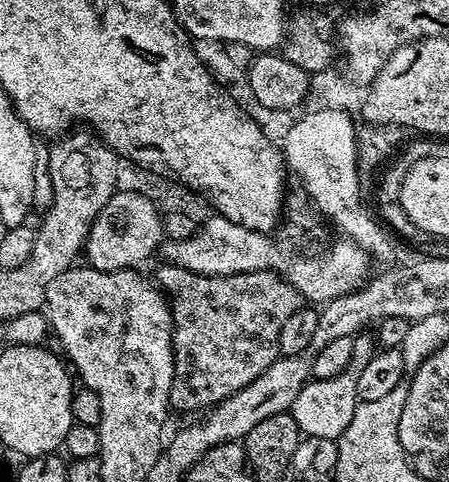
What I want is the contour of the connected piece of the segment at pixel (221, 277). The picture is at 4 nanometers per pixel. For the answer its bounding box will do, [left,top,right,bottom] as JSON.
[156,264,304,410]

